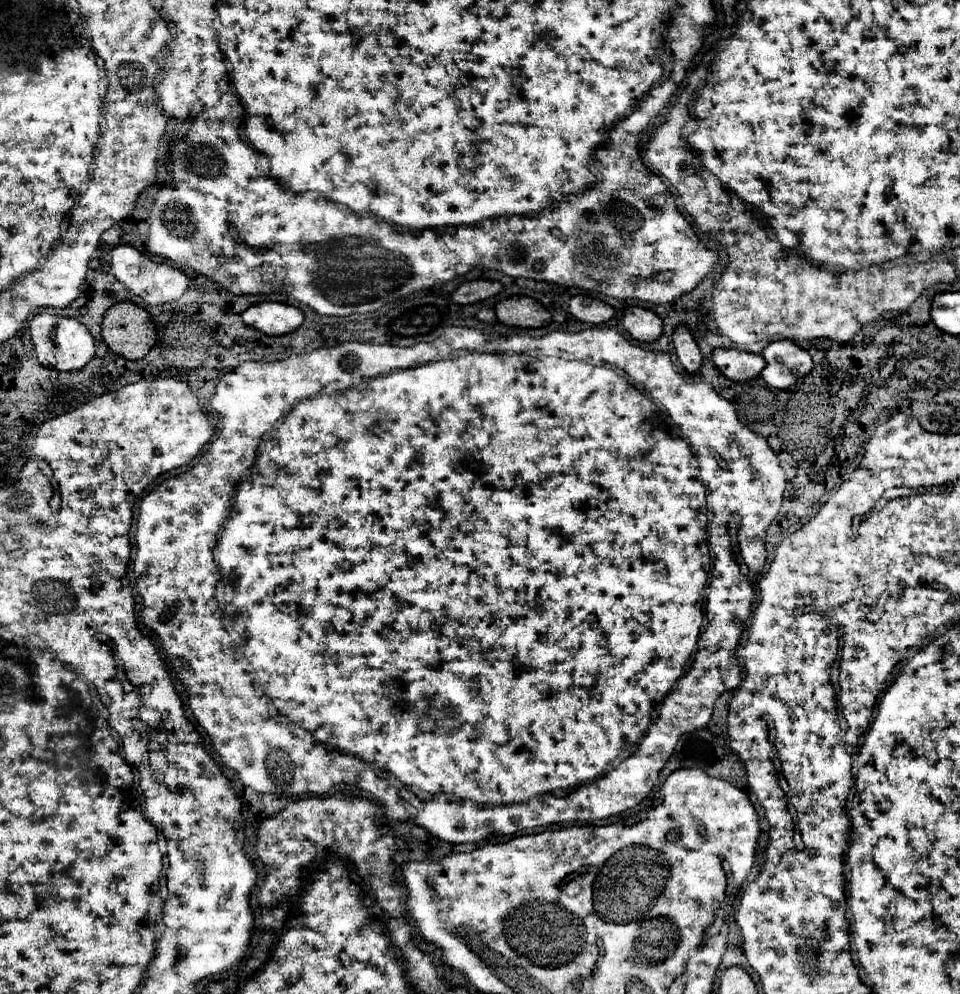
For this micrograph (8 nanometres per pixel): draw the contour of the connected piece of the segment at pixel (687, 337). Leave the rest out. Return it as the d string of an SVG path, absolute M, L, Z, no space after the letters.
M679 325L673 333L673 345L675 345L675 351L677 351L677 357L681 361L681 365L685 367L687 373L697 373L697 369L701 367L701 351L695 343L695 339L691 337L689 329L685 325Z

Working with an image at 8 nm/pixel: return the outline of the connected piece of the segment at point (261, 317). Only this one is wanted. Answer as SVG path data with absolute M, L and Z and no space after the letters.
M273 301L251 305L241 313L241 317L249 327L255 327L265 335L287 335L303 323L301 309Z

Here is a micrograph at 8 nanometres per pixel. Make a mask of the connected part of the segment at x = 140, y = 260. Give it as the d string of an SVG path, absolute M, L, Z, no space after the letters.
M119 245L111 251L113 263L111 263L111 273L135 295L139 295L147 305L161 305L161 303L171 303L179 299L185 289L189 287L189 277L181 271L175 269L167 263L155 263L149 257L141 255L135 247L131 245Z

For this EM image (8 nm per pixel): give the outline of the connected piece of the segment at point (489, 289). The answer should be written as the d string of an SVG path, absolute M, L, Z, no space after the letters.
M467 281L463 283L455 293L453 293L453 301L459 305L469 305L469 303L477 303L483 299L489 299L493 295L497 295L503 289L503 285L499 281Z

